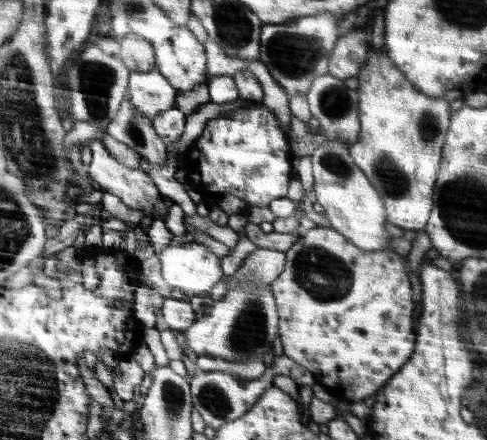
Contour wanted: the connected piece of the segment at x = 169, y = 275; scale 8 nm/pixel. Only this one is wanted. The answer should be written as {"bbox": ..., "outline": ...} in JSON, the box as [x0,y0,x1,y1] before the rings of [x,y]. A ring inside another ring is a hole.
{"bbox":[159,241,223,297],"outline":[[[195,241],[183,243],[179,246],[164,247],[159,254],[159,264],[165,283],[169,285],[176,294],[183,297],[195,296],[203,292],[209,292],[221,279],[223,279],[221,259],[212,254],[208,248]]]}

